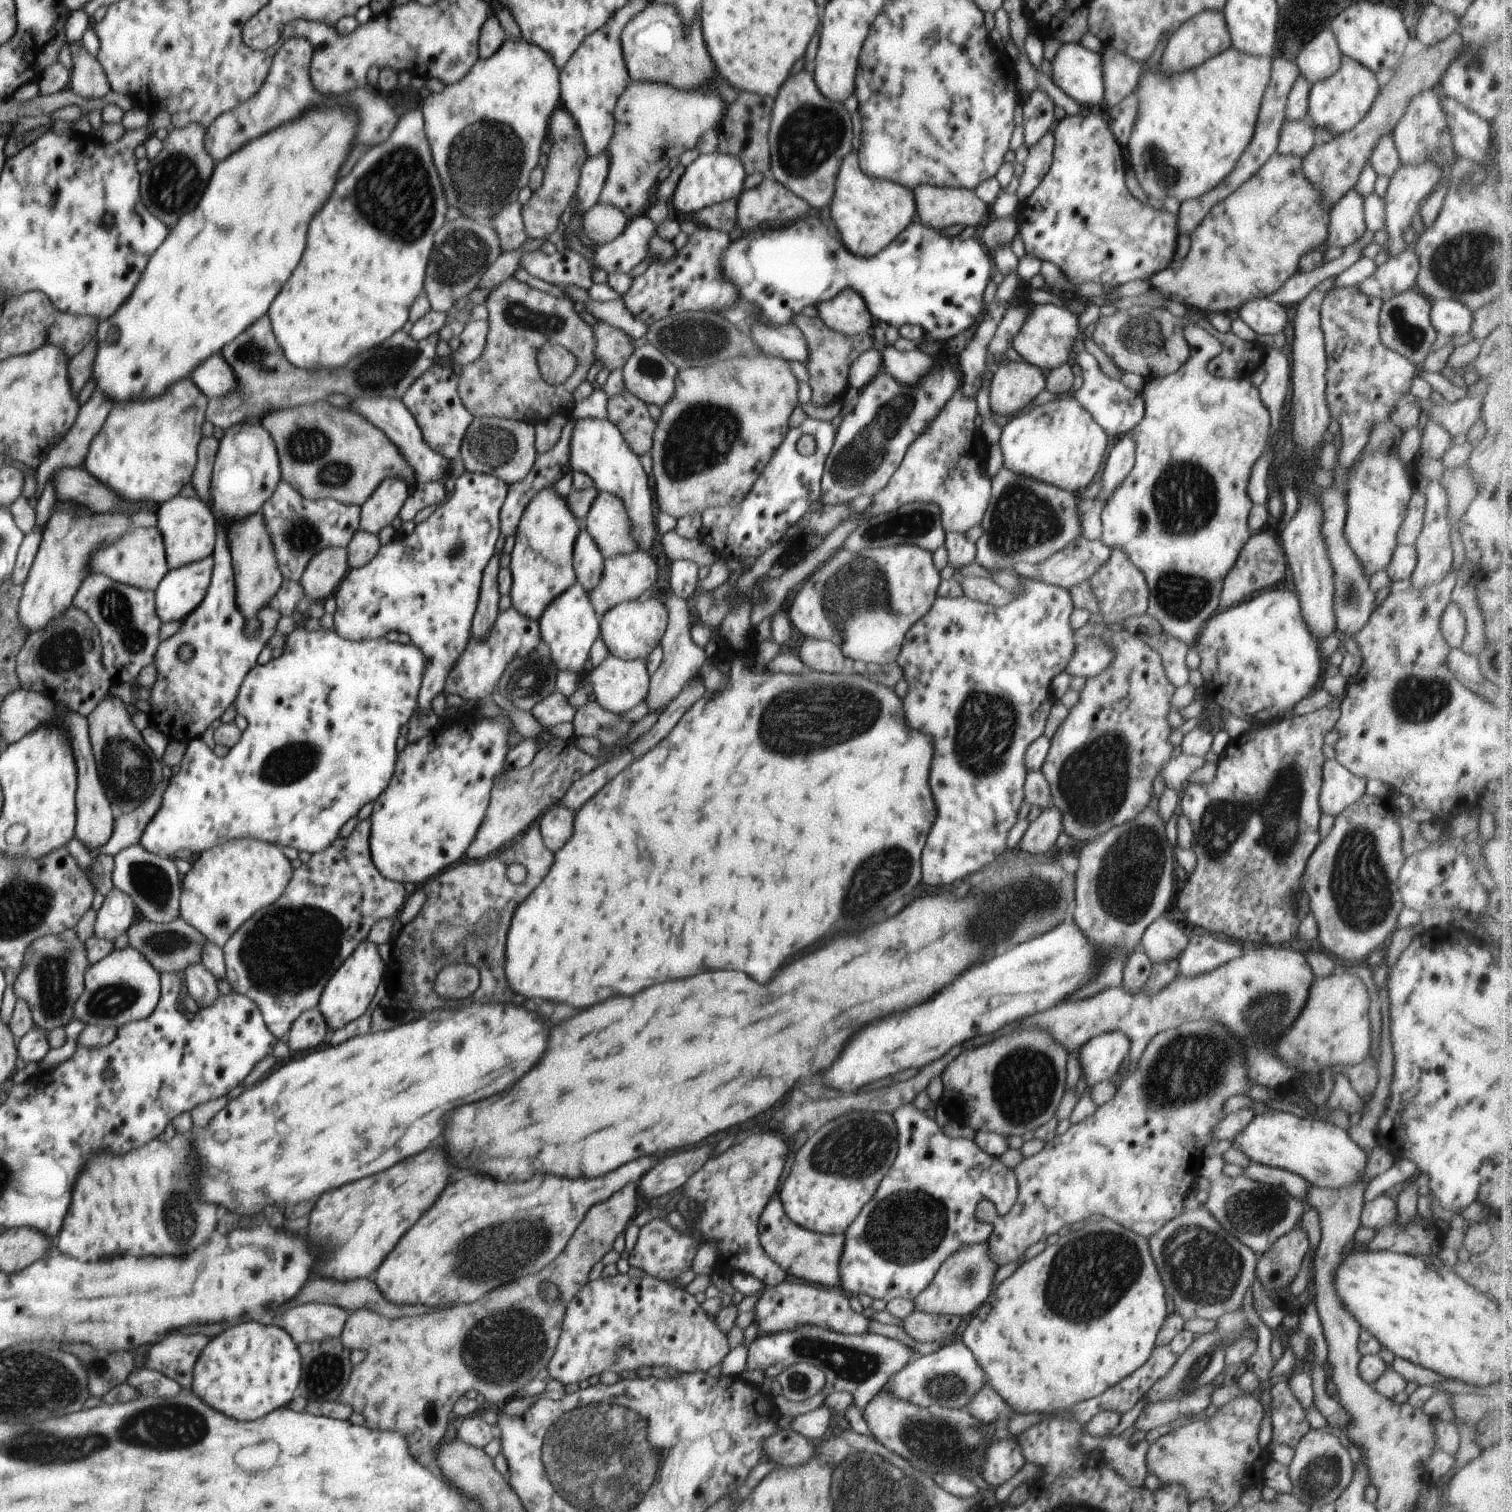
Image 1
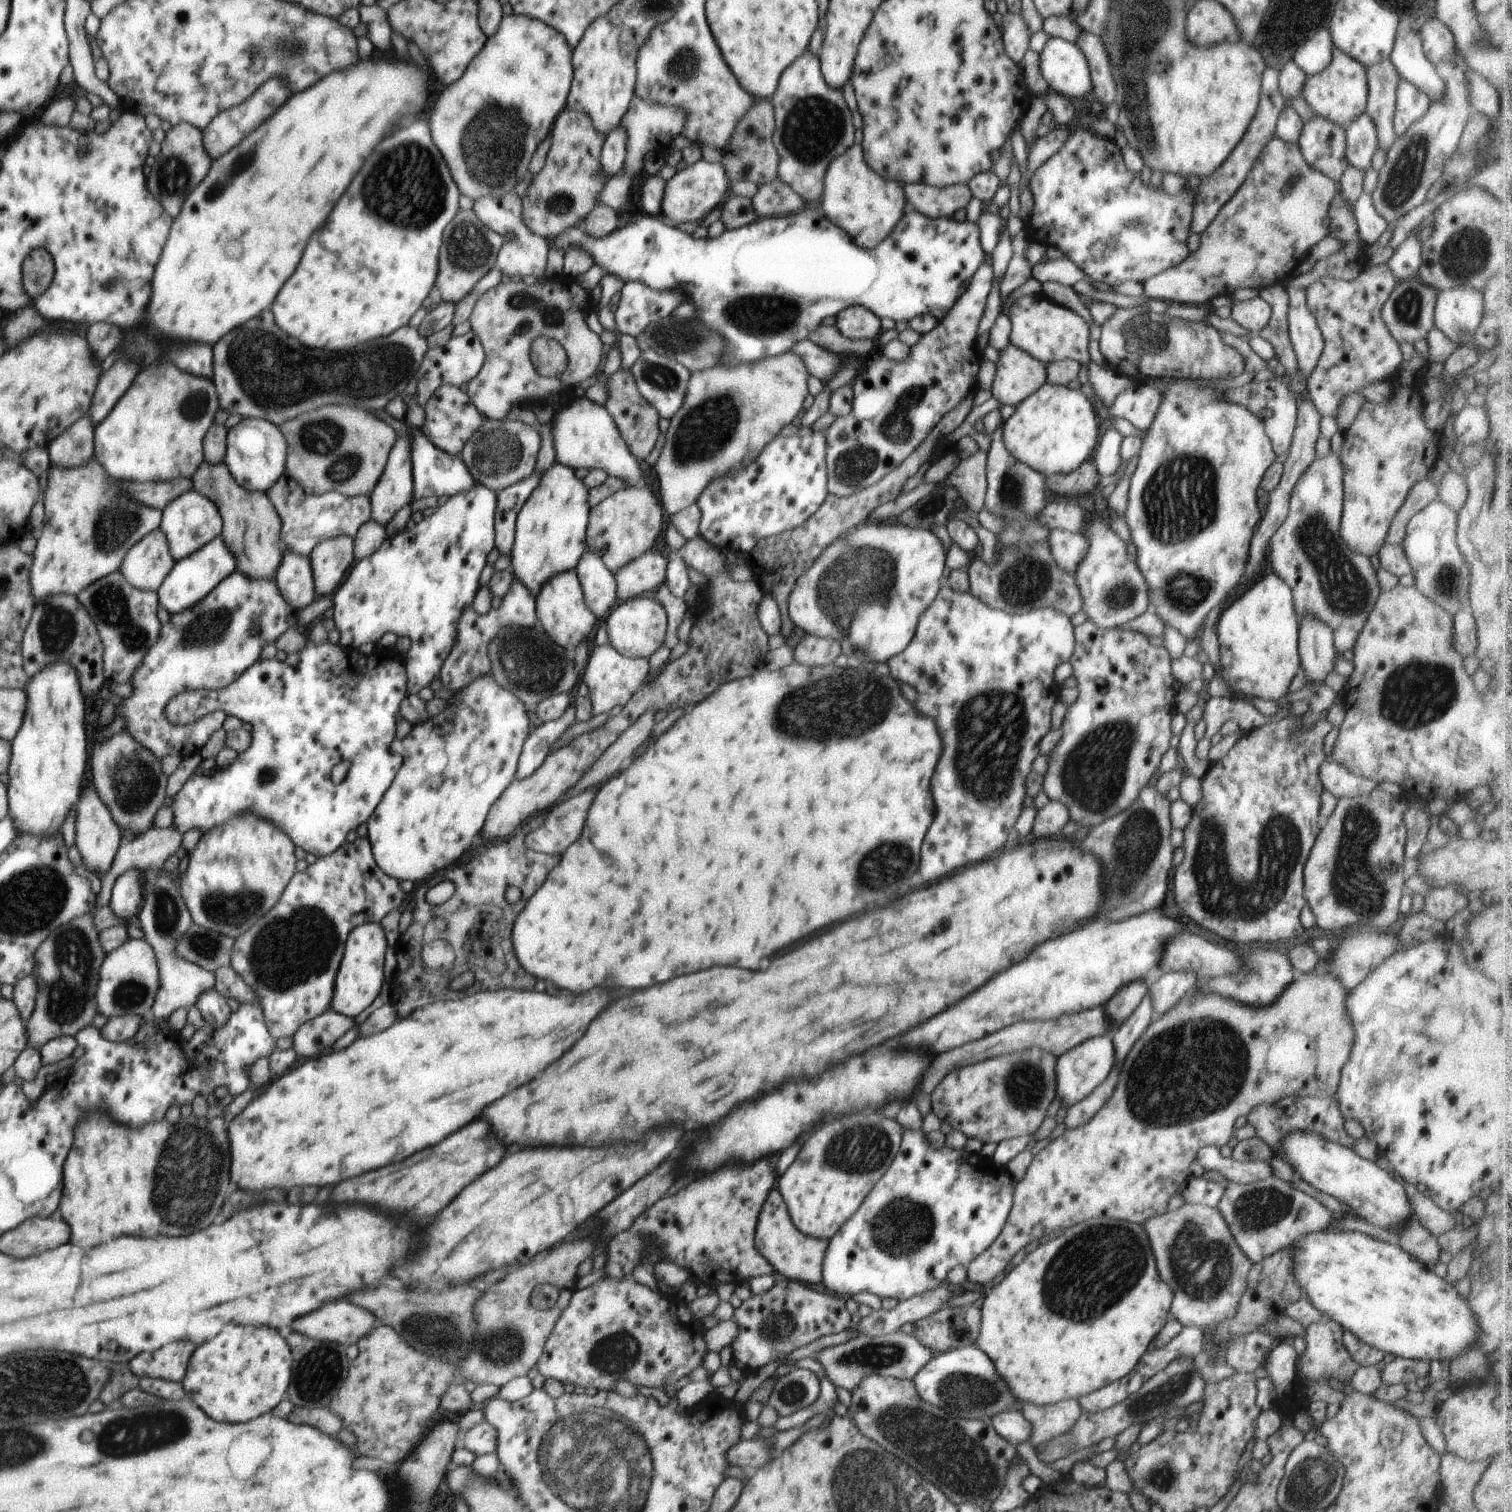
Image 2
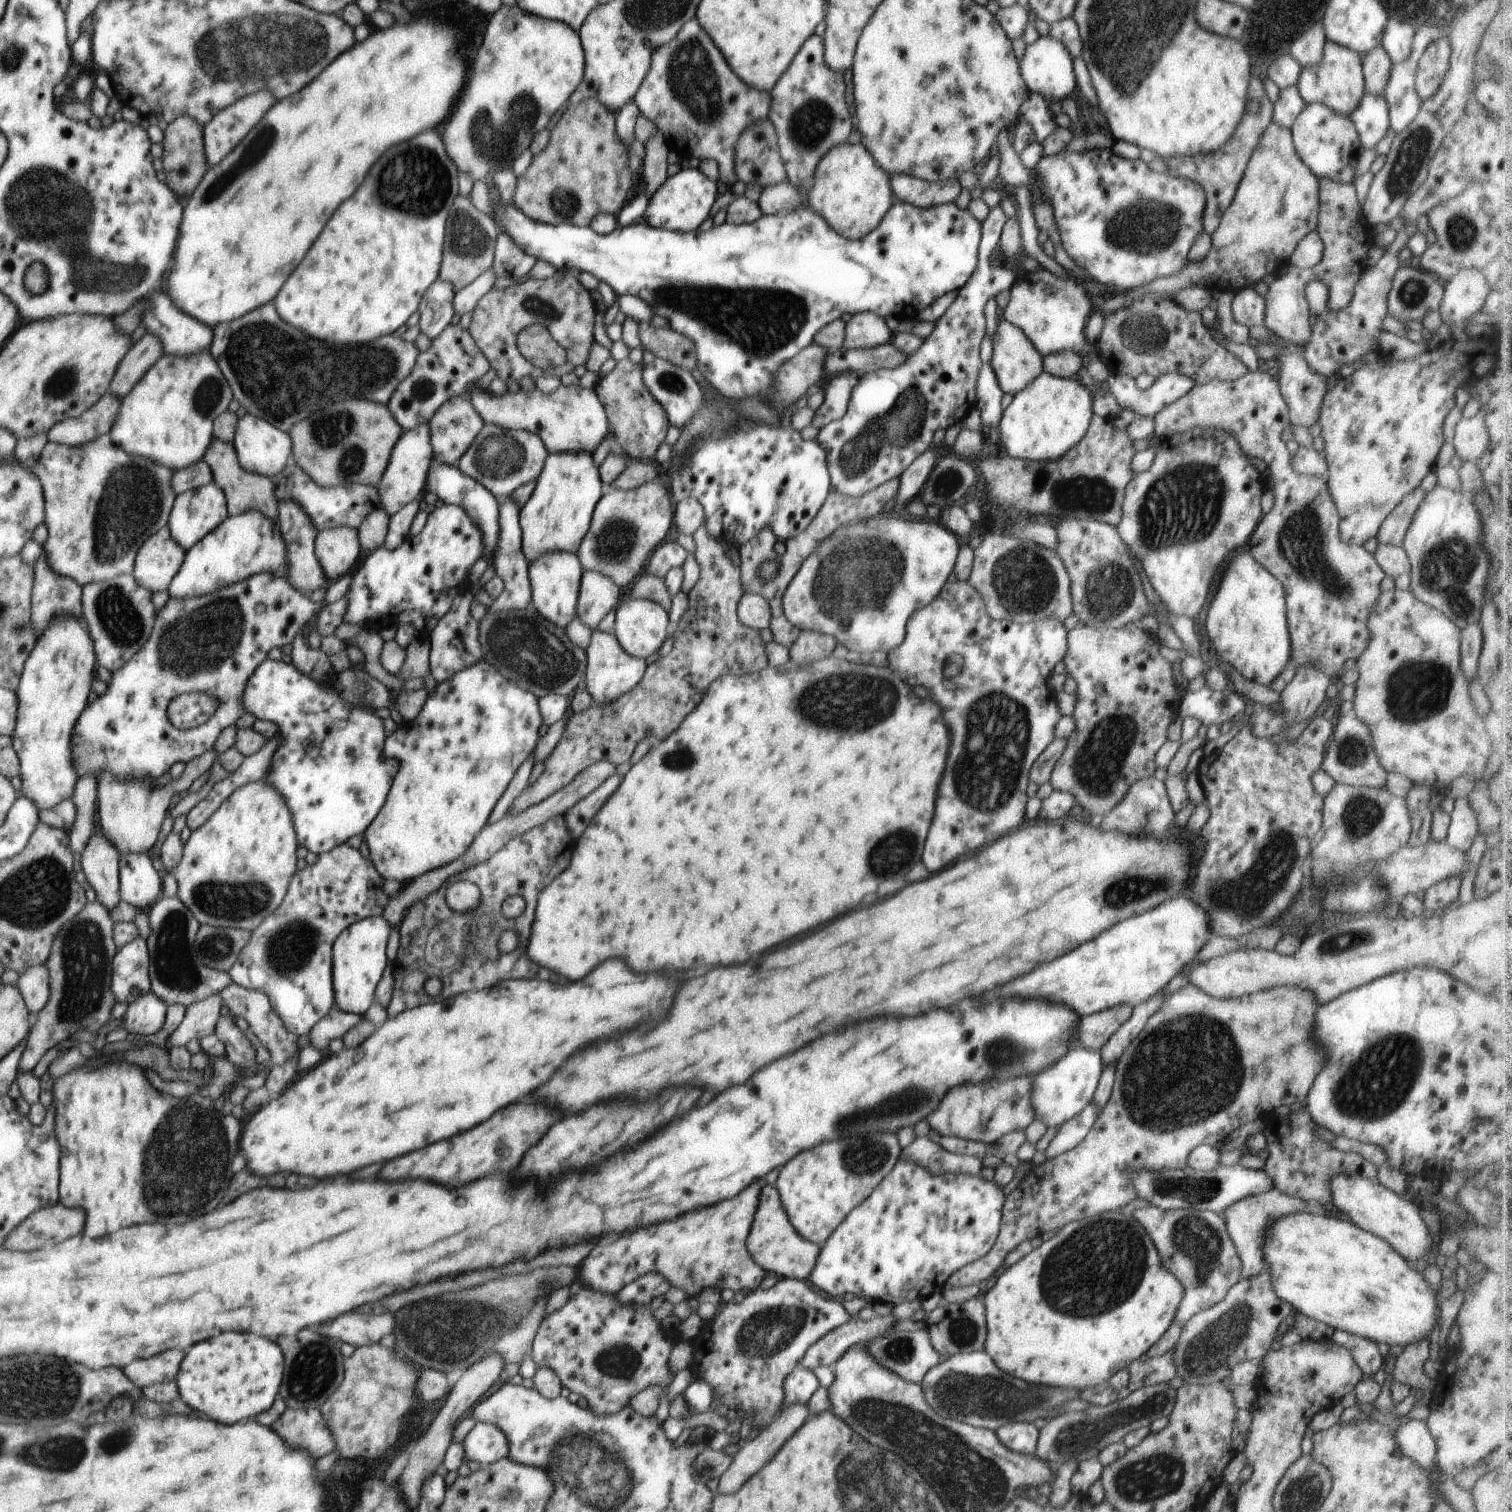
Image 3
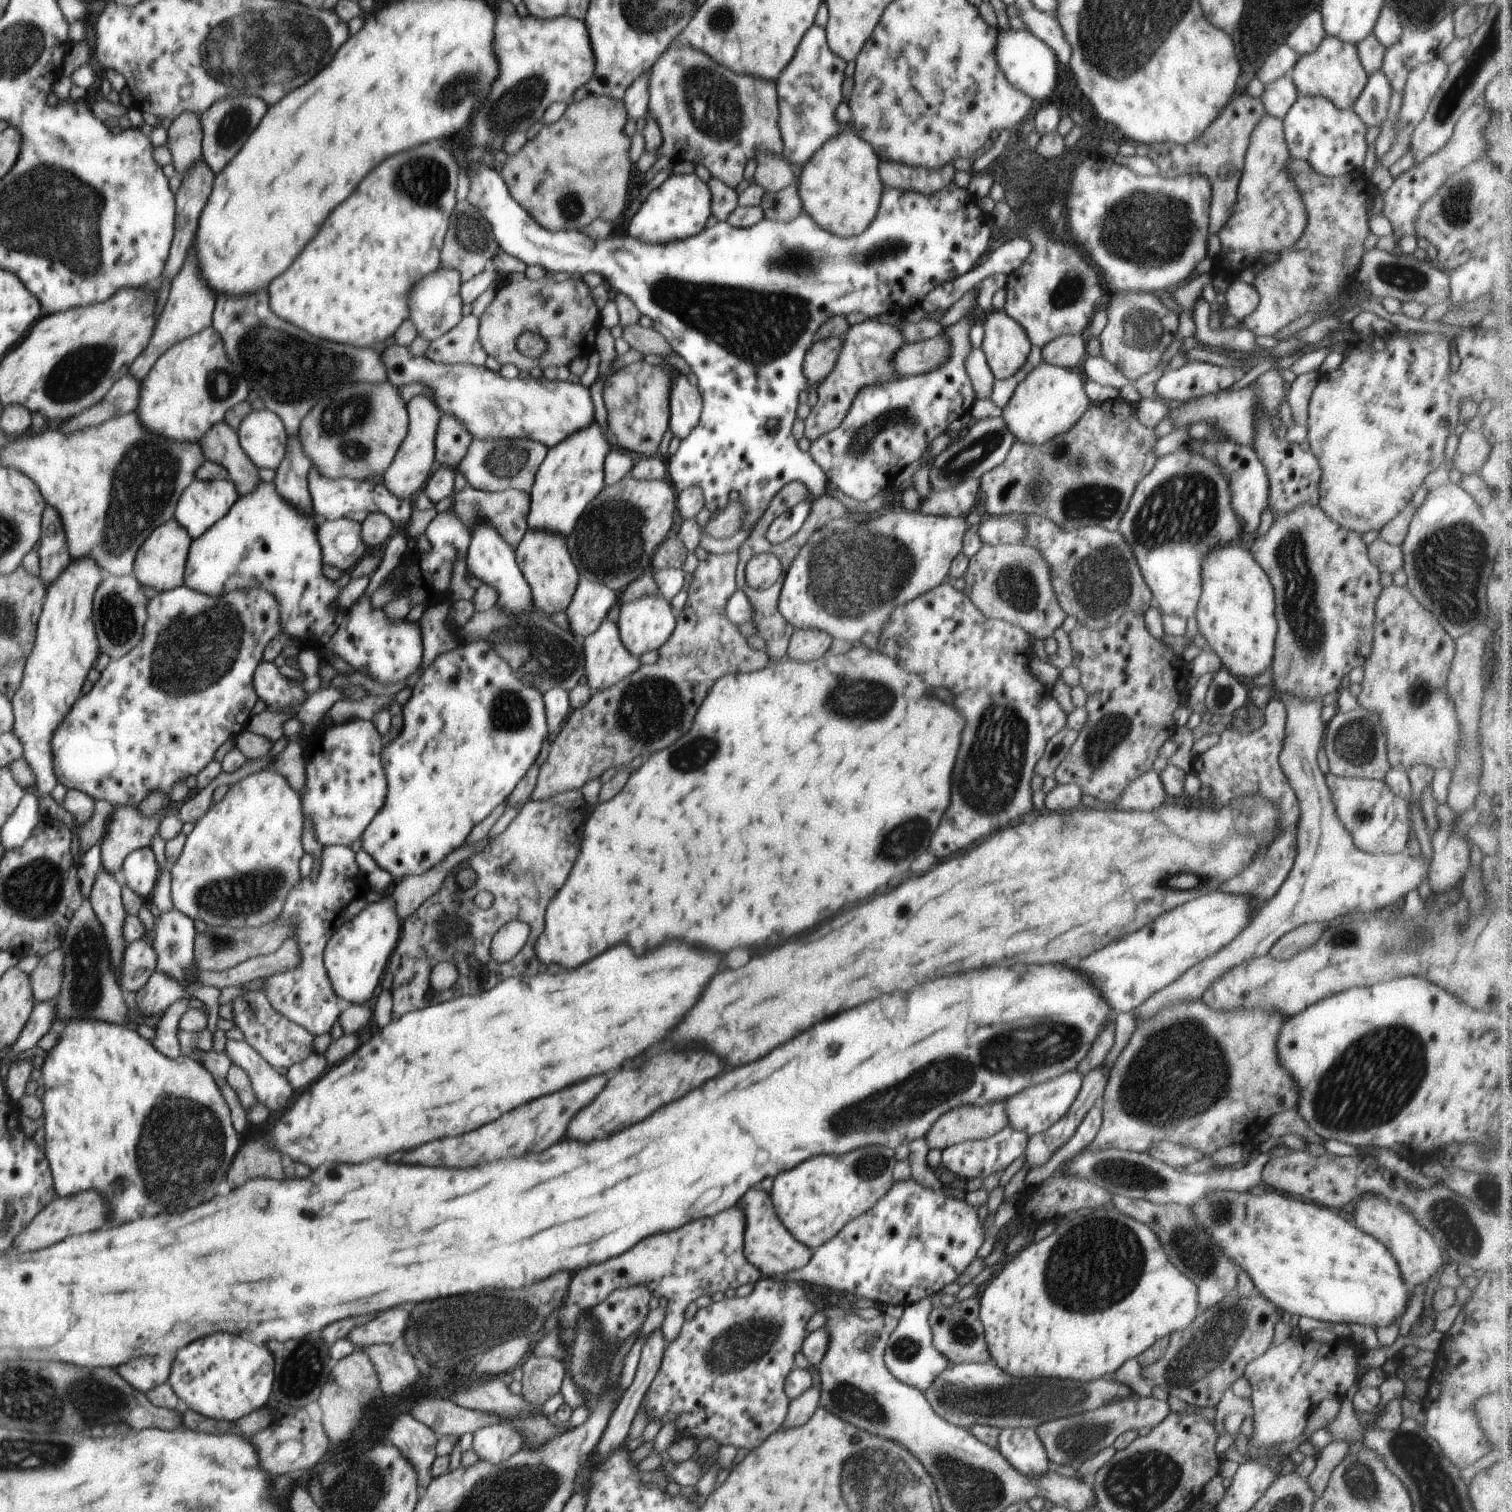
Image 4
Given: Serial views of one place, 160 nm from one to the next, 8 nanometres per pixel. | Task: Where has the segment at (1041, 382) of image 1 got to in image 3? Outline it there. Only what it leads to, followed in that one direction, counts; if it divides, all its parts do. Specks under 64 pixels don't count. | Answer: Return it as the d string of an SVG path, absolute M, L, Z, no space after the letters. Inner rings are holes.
M1005 319L998 322L996 334L992 338L994 354L992 356L991 368L996 376L998 385L1003 394L1016 396L1032 384L1043 372L1043 357L1036 351L1032 342L1024 335L1020 328L1008 323Z

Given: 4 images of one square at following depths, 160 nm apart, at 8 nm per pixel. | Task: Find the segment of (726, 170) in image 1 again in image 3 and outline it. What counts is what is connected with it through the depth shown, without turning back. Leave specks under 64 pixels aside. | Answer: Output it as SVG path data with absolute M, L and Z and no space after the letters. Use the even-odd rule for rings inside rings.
M687 162L676 176L667 178L654 192L643 219L654 228L675 232L699 231L700 225L710 217L710 209L718 197L717 181L710 180L694 163Z

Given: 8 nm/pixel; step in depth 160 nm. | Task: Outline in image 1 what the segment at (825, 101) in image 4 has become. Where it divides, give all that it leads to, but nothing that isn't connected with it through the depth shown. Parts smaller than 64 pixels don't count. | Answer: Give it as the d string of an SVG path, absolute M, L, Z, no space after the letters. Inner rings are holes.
M803 69L790 76L779 89L771 113L769 175L794 194L805 197L810 207L822 209L830 206L840 166L853 151L851 116L842 102L832 102L822 96L811 69Z

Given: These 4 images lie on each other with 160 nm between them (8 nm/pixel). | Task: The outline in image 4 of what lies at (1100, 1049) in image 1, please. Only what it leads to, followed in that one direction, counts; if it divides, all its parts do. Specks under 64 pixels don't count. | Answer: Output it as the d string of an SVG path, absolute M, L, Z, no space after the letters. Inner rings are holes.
M1076 1068L1042 1085L1025 1088L1023 1091L1011 1096L1005 1102L1008 1126L1025 1132L1028 1137L1031 1137L1055 1125L1068 1112L1068 1109L1076 1100L1083 1078Z

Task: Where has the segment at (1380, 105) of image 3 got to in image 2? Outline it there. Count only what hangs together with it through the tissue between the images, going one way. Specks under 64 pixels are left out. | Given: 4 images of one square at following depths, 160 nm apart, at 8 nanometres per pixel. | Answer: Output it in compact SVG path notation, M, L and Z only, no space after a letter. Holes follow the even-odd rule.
M1367 113L1345 127L1346 158L1354 168L1364 173L1371 167L1372 158L1378 149L1376 126Z

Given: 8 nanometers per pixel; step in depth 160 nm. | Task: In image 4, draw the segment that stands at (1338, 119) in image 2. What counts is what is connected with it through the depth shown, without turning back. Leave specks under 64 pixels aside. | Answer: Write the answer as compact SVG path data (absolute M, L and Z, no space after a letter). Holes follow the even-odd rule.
M1325 35L1314 52L1300 56L1290 75L1300 95L1323 96L1343 111L1353 108L1369 77L1360 62L1357 45L1330 35Z

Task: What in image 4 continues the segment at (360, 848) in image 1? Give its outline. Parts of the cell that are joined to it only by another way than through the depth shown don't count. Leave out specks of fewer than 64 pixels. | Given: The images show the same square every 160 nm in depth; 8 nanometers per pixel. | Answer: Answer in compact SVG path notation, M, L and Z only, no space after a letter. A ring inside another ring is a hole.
M328 845L323 848L322 865L316 882L310 878L301 878L289 890L282 912L276 920L295 926L295 934L287 944L298 948L301 963L295 969L264 979L267 983L262 992L280 1014L305 1028L311 1035L330 1032L334 1022L339 1020L343 1004L328 978L323 952L333 932L368 904L364 899L368 890L369 886L356 865L355 853L351 847Z

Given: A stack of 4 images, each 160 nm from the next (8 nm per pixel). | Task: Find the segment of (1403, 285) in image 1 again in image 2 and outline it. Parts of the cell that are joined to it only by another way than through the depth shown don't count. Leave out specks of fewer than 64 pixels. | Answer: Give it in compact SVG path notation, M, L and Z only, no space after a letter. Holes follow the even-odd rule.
M1419 226L1404 240L1396 252L1386 262L1386 266L1392 270L1397 282L1417 277L1422 265L1422 241L1419 238Z

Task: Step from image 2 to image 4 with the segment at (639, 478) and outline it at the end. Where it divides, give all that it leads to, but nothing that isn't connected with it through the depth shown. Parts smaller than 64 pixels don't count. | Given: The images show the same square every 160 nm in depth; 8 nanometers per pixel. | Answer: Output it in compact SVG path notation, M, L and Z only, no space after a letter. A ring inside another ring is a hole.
M397 343L380 354L390 384L400 388L420 383L427 387L433 392L440 412L455 417L473 441L532 439L550 448L567 439L574 431L587 429L595 420L589 388L580 383L544 378L537 380L531 376L506 379L486 365L436 363Z

